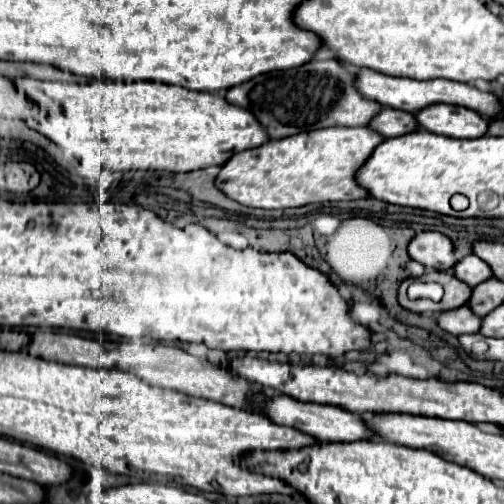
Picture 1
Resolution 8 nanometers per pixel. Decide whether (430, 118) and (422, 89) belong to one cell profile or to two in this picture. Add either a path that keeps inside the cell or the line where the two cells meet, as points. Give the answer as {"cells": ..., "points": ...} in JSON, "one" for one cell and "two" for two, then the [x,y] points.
{"cells":"two","points":[[415,114],[420,110],[426,109],[428,106],[443,104],[470,108],[470,110],[475,110],[478,114],[489,119],[489,121]]}

